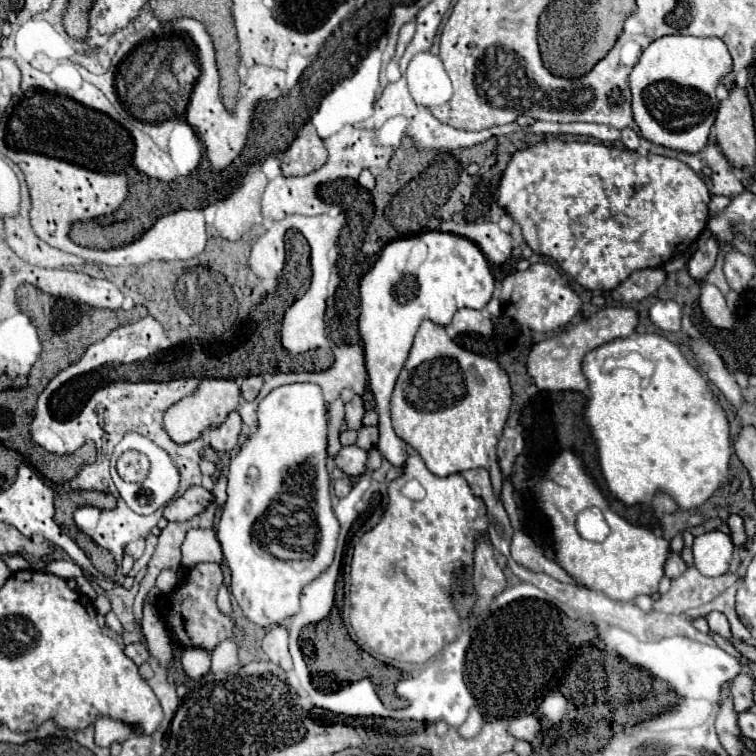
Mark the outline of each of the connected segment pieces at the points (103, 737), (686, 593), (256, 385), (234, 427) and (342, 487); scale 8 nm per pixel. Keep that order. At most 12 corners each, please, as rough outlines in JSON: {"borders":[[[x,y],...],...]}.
{"borders":[[[97,717],[95,743],[109,747],[133,733],[131,725]],[[743,561],[735,575],[705,577],[687,567],[671,581],[655,609],[671,615],[695,609],[695,615],[719,611],[717,595],[745,575]],[[247,377],[239,383],[241,397],[253,401],[259,395],[261,377]],[[233,411],[219,429],[209,431],[215,451],[229,453],[241,435],[241,417]],[[341,477],[335,481],[335,495],[349,495],[353,487],[351,477]]]}

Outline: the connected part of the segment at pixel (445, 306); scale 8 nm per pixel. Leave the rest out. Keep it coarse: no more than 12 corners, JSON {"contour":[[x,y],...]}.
{"contour":[[461,235],[387,243],[361,279],[377,451],[403,467],[389,401],[419,323],[483,309],[495,279]]}

